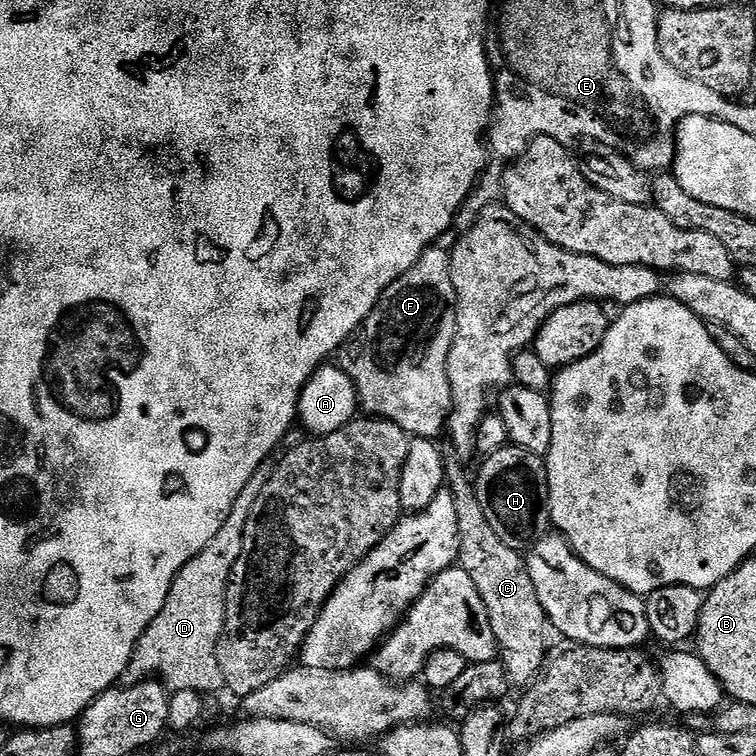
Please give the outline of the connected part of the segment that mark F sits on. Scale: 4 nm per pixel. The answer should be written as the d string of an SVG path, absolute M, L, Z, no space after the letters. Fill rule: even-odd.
M429 246L427 250L418 258L418 262L414 262L414 266L410 266L408 270L391 284L382 295L380 300L374 306L374 310L360 325L358 331L349 339L348 343L344 345L342 351L339 353L340 360L338 359L339 367L344 369L344 372L354 382L356 387L356 399L359 407L364 408L369 417L379 418L382 420L389 420L398 426L402 426L402 430L407 432L409 437L419 438L422 440L436 440L439 437L439 432L443 433L448 427L448 416L452 413L452 391L450 390L450 382L447 375L440 374L435 376L424 363L428 360L428 347L432 344L432 335L436 332L436 327L440 324L440 319L444 316L444 311L449 311L450 305L453 303L456 291L454 290L454 282L452 281L452 257L447 247L440 248L441 246Z

